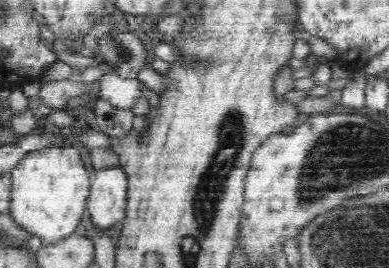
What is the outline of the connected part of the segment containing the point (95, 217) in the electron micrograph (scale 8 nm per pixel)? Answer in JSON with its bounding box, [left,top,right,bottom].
[86,166,127,231]

